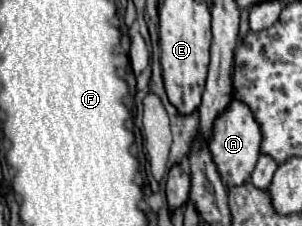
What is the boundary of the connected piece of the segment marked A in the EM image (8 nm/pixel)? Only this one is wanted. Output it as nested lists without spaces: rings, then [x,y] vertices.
[[[231,101],[227,111],[217,117],[213,137],[209,141],[209,151],[213,155],[213,163],[217,165],[217,171],[229,189],[243,185],[251,177],[251,173],[257,165],[257,159],[259,159],[259,145],[261,145],[259,125],[253,119],[249,107],[245,107],[239,101]]]

